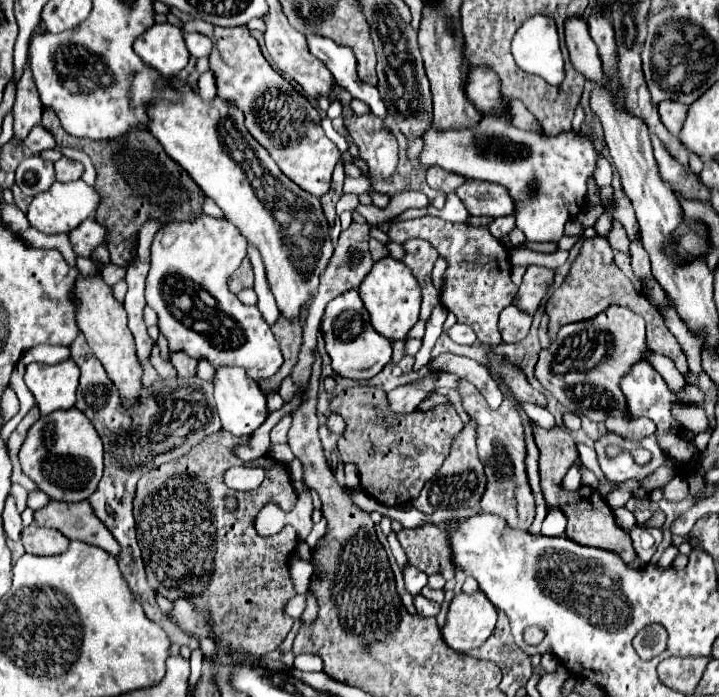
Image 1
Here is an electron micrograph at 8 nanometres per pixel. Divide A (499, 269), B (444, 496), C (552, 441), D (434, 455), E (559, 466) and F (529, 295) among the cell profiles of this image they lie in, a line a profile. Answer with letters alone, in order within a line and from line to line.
A
B
C E
D
F

